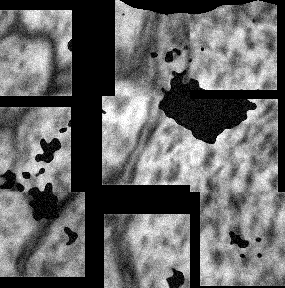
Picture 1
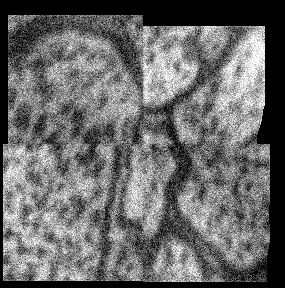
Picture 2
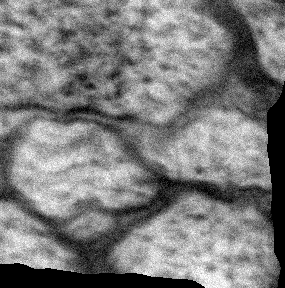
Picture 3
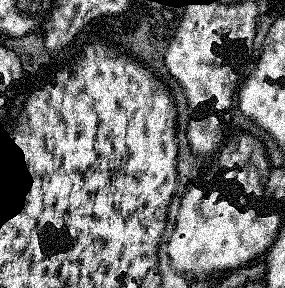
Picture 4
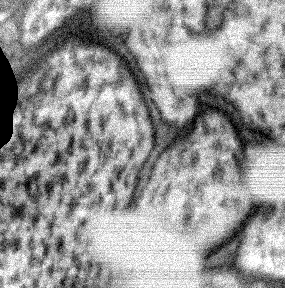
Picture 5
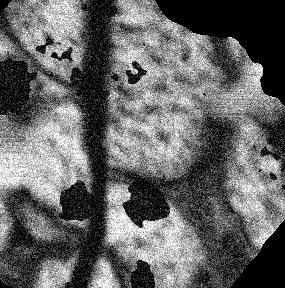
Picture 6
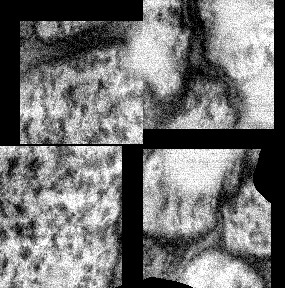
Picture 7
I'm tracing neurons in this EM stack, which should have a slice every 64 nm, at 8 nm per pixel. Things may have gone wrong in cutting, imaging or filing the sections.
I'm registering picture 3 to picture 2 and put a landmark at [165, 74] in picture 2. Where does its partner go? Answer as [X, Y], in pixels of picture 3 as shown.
[56, 186]

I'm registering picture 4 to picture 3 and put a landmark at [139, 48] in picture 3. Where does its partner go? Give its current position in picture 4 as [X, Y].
[113, 140]

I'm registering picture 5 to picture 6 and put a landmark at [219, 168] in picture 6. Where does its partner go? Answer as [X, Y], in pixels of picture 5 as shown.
[77, 31]

